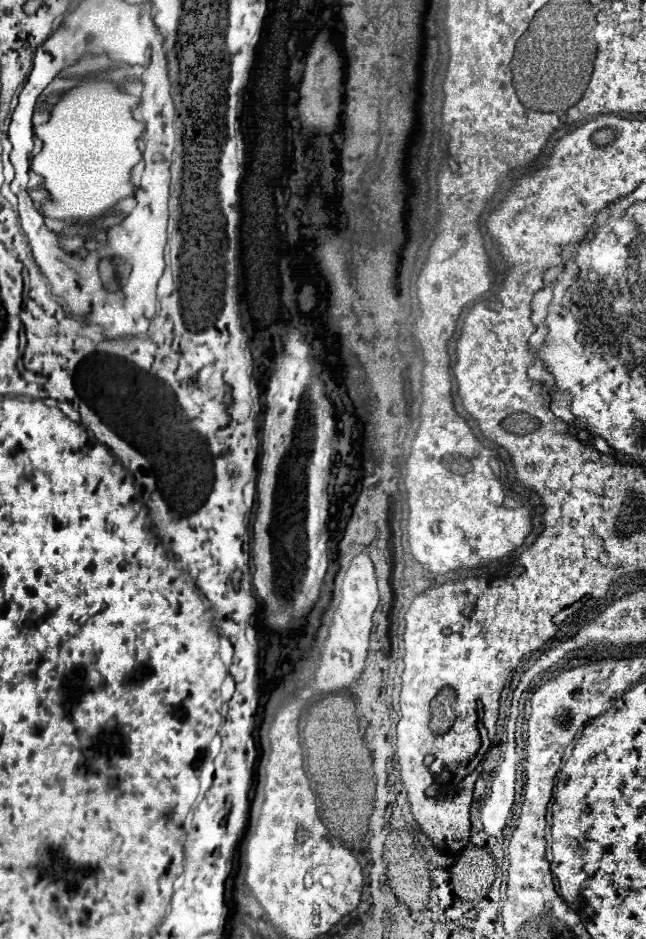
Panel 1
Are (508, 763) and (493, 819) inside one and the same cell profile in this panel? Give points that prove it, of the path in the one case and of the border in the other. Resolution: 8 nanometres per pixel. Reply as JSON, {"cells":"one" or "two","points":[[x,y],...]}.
{"cells":"one","points":[[505,805]]}

